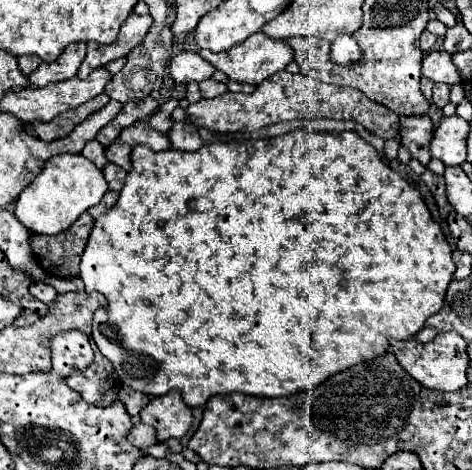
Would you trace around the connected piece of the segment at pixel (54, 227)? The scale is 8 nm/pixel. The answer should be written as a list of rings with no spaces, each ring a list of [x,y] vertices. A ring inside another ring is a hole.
[[[58,154],[44,164],[38,178],[28,184],[16,200],[16,218],[36,234],[58,234],[66,230],[82,212],[96,206],[108,190],[102,170],[92,166],[82,154]]]

